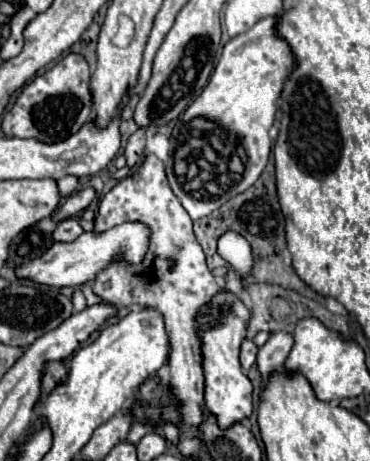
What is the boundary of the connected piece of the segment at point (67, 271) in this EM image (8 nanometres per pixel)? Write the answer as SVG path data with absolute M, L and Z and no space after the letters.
M122 223L118 227L112 227L110 231L104 233L82 233L76 241L72 243L54 243L44 255L38 259L18 265L16 267L16 277L18 279L28 279L38 285L48 285L48 287L80 287L96 277L98 271L102 271L108 263L116 259L124 259L132 265L140 263L144 259L146 247L148 247L148 227L144 223Z

